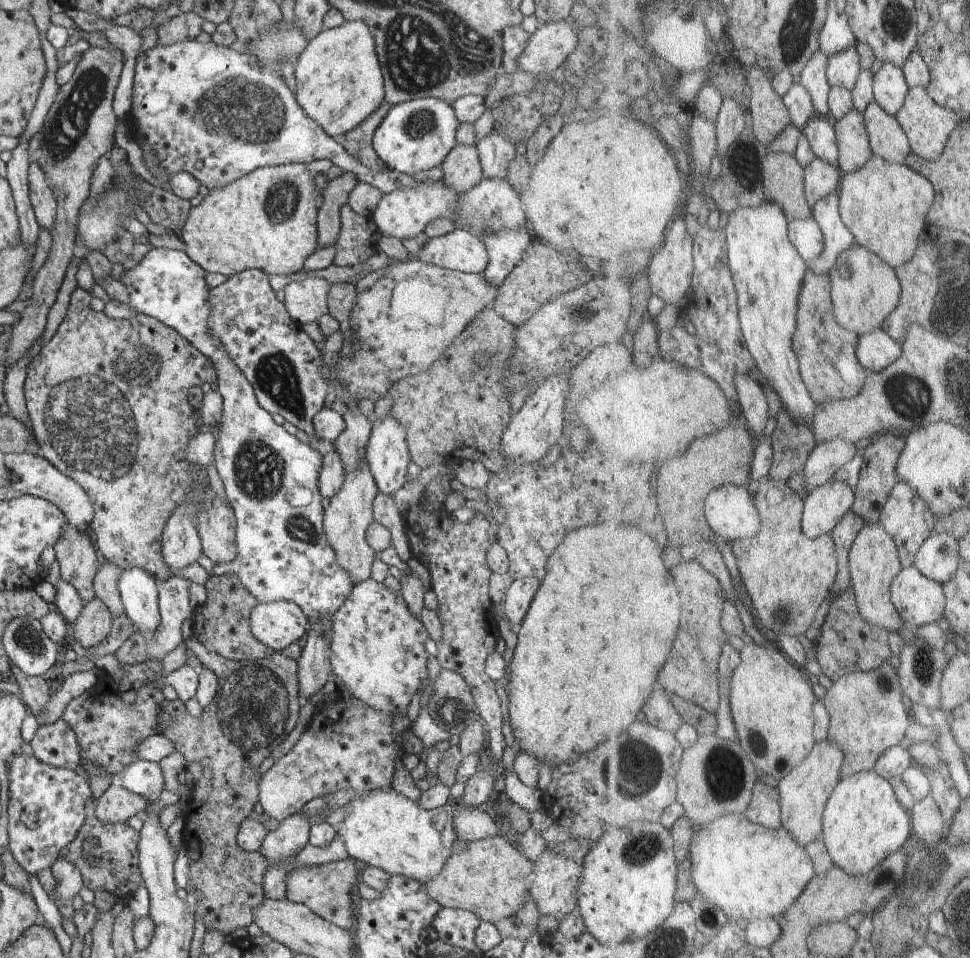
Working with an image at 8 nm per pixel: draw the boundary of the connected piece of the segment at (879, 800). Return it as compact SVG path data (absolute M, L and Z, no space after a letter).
M876 770L845 777L838 785L826 809L823 839L838 865L850 875L864 875L894 856L915 833L894 783Z

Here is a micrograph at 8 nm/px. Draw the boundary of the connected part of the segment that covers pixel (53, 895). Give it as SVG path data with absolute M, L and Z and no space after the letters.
M58 858L50 869L56 880L56 888L52 892L47 892L49 898L58 907L71 904L72 898L80 892L83 886L82 875L78 867L71 861Z

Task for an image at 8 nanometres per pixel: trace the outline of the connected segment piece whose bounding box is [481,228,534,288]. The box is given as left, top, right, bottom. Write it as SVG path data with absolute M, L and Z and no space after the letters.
M522 228L494 232L492 236L482 236L481 240L489 256L488 266L483 272L484 278L498 288L522 260L522 254L534 242L534 237L529 229Z

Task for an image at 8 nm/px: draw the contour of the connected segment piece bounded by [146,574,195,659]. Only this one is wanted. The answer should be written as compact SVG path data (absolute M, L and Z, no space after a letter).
M172 574L160 588L158 588L158 606L161 616L160 628L156 630L154 638L148 641L146 654L150 659L163 659L183 641L180 626L192 618L195 612L190 602L190 580Z

